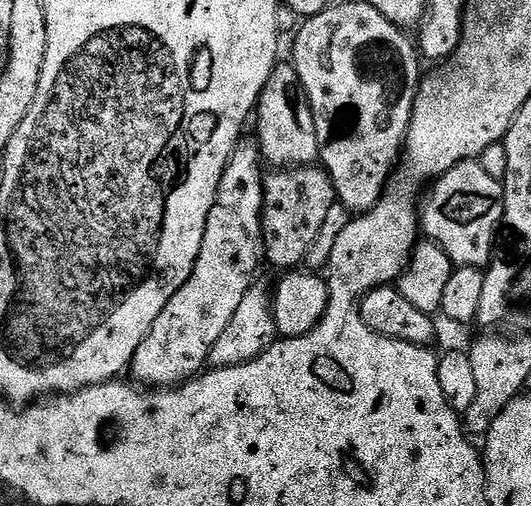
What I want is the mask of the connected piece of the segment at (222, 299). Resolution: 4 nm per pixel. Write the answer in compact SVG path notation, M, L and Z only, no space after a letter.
M247 141L240 142L235 151L231 154L231 160L225 165L223 176L221 177L221 185L215 194L213 201L213 209L209 209L207 220L205 221L205 237L201 241L201 253L197 253L197 261L193 265L193 273L189 273L189 281L185 281L185 285L181 285L181 289L177 289L177 293L173 293L173 297L169 301L169 305L165 305L165 309L161 309L161 317L157 317L157 321L153 321L153 329L149 329L149 333L145 337L145 341L141 341L141 345L137 349L137 353L133 357L129 368L130 374L135 374L134 378L140 384L146 385L151 389L166 389L181 383L186 383L188 379L194 379L208 366L211 350L213 345L217 345L217 337L221 337L221 333L225 333L225 328L229 326L229 321L233 321L233 313L237 313L241 301L245 301L245 293L249 293L253 284L256 282L255 270L259 267L259 259L261 263L261 221L263 220L263 172L259 169L261 164L261 148L258 142Z

